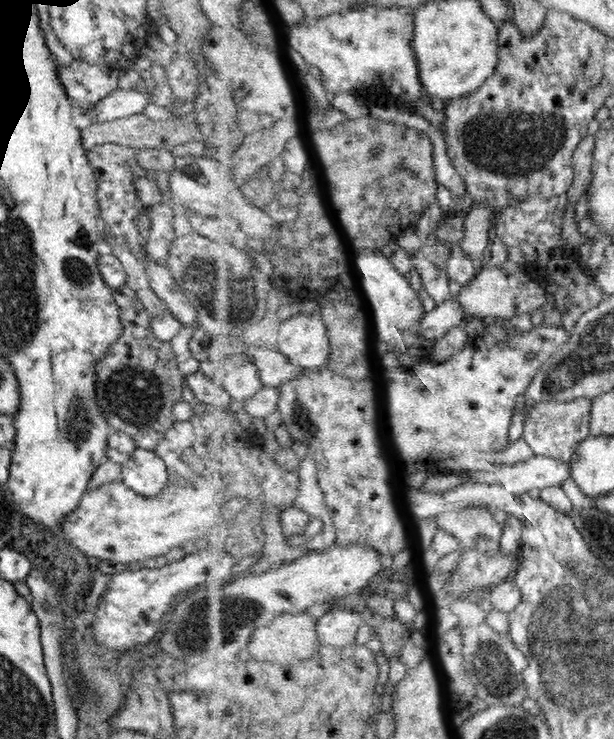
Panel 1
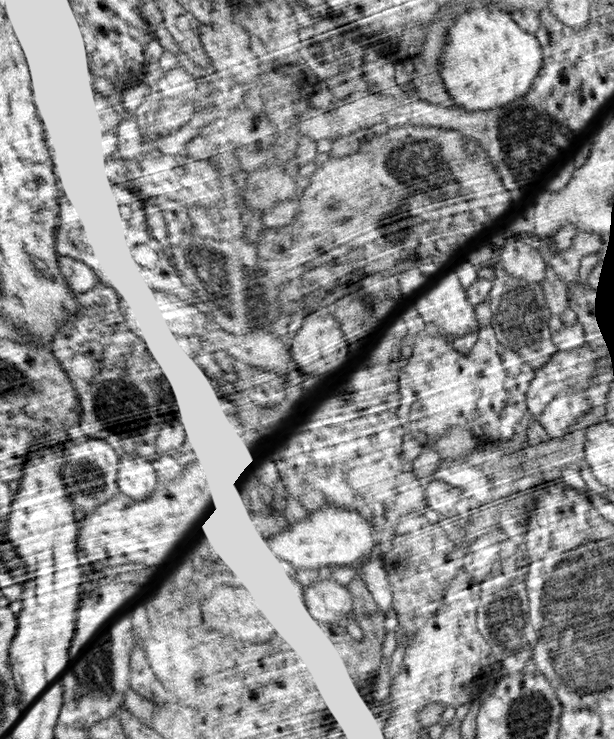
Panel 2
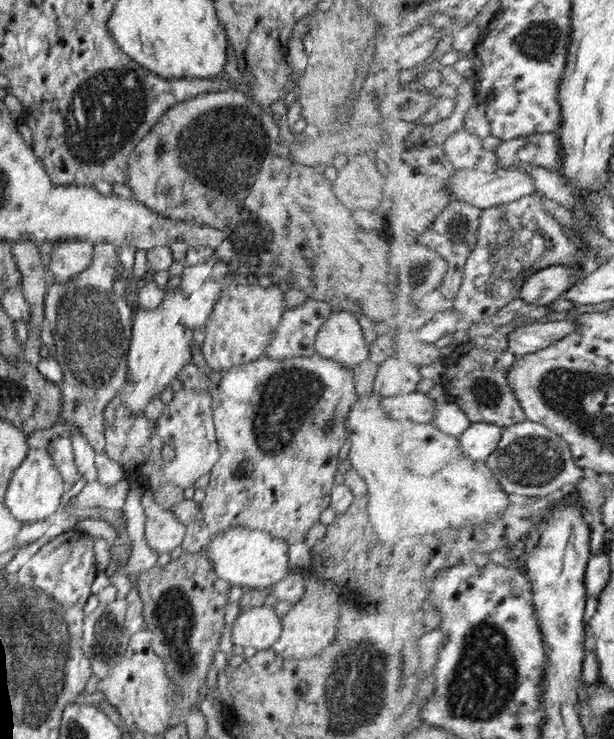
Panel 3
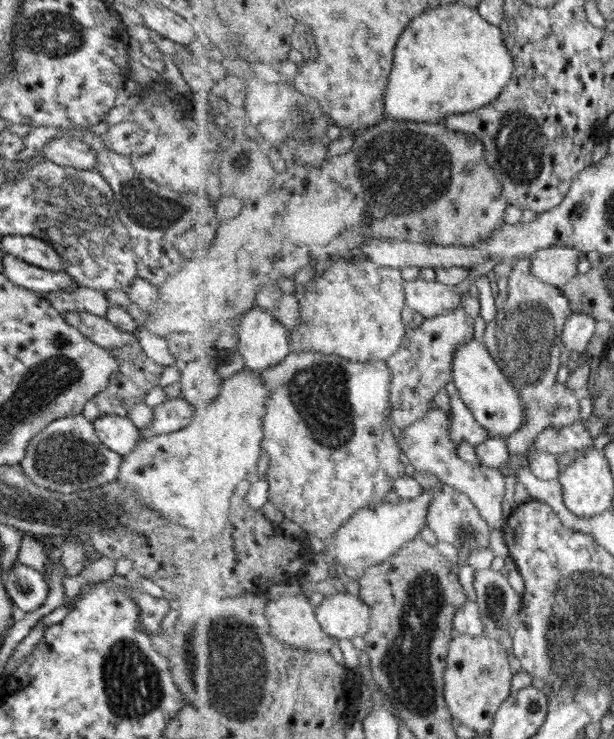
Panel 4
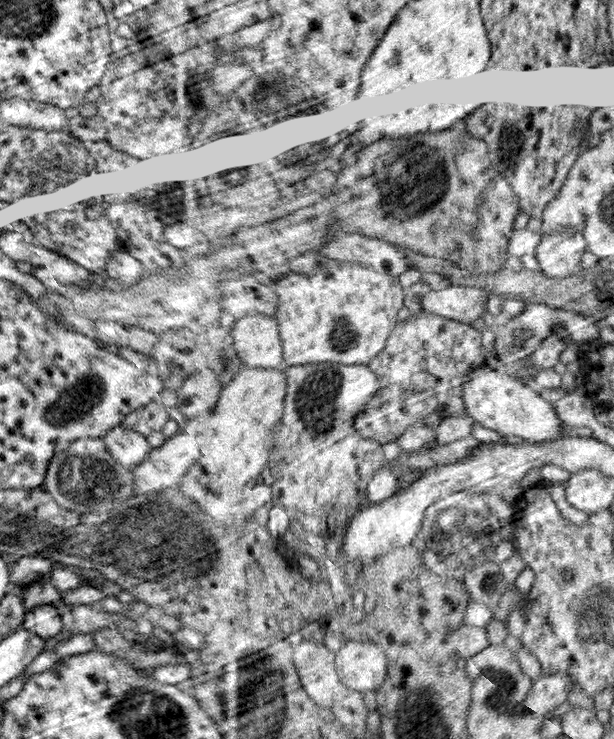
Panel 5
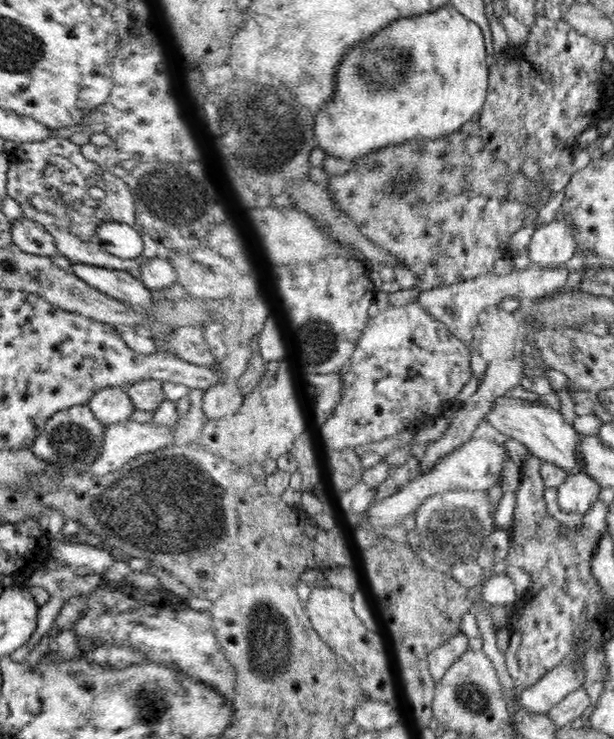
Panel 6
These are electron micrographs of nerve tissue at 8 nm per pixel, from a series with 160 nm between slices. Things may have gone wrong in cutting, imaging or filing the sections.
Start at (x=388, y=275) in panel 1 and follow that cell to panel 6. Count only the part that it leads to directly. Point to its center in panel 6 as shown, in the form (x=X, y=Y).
(x=543, y=429)

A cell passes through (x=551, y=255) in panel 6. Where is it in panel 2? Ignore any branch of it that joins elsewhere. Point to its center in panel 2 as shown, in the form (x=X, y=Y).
(x=523, y=262)

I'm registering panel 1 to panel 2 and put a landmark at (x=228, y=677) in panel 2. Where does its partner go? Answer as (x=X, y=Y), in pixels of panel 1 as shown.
(x=276, y=692)

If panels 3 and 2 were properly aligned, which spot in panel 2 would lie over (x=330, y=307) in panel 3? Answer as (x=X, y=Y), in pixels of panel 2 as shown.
(x=322, y=306)

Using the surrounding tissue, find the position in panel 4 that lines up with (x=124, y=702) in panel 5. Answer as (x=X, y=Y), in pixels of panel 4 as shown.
(x=111, y=667)

